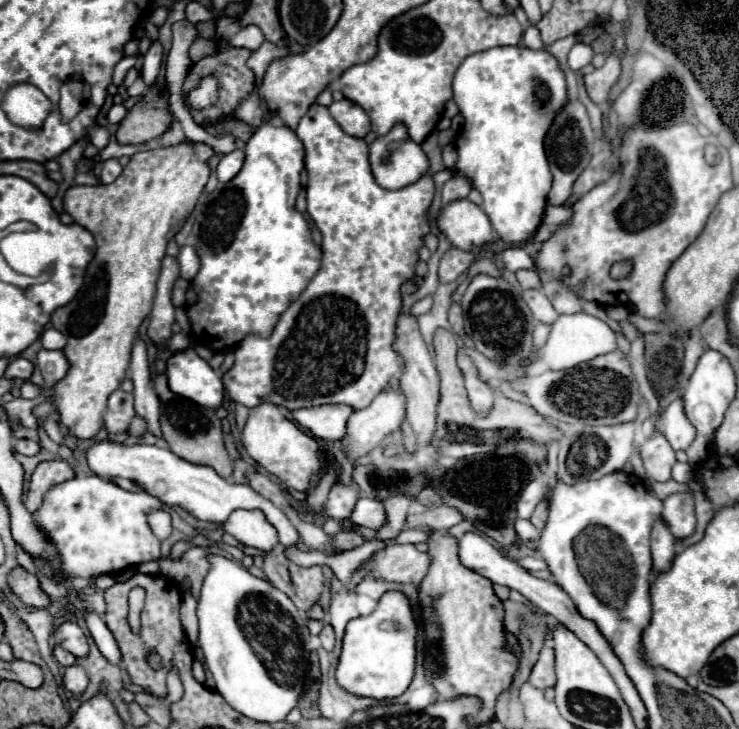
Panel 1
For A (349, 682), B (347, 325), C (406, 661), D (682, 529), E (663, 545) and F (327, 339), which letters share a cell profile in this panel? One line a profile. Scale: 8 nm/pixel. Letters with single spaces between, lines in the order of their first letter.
A C
B F
D
E

